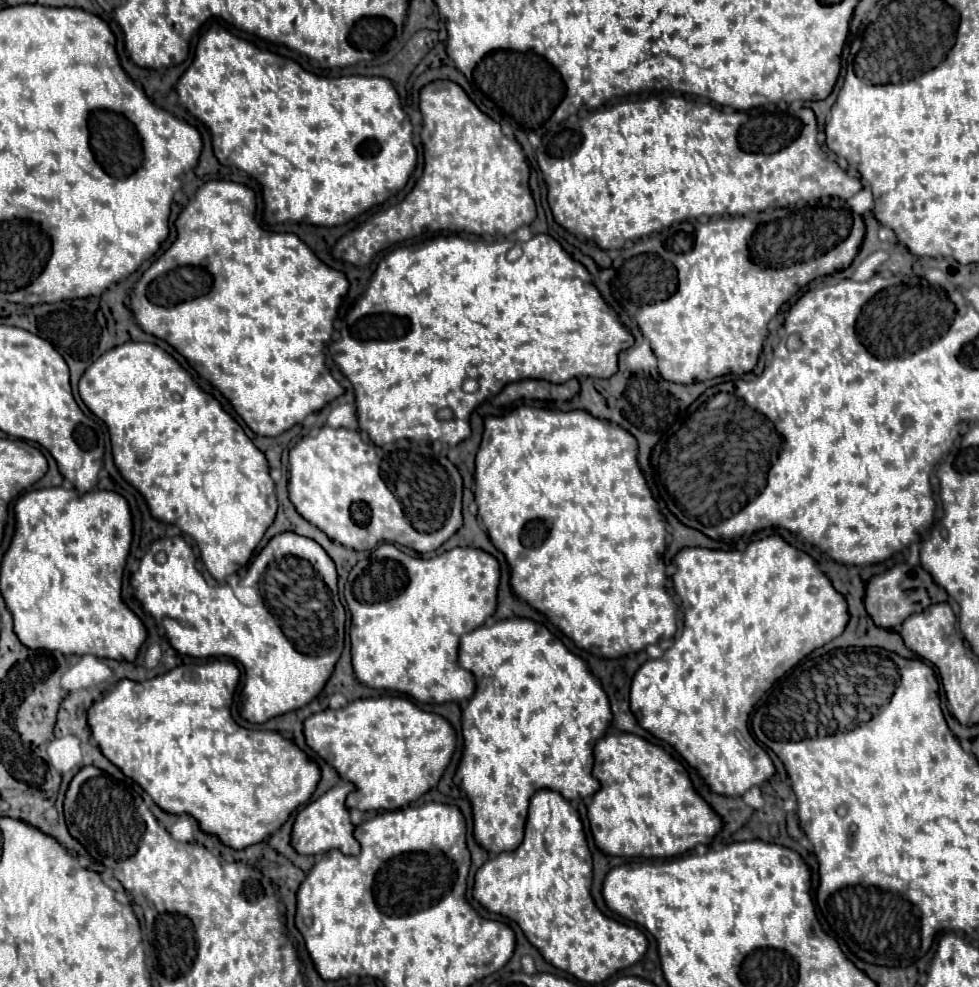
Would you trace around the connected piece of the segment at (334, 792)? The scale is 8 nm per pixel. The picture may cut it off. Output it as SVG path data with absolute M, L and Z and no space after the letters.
M341 781L339 785L335 785L333 789L329 789L325 795L321 795L317 801L307 803L293 825L293 835L291 835L291 843L293 847L303 853L303 855L317 855L321 851L329 851L329 849L341 849L345 855L359 855L361 845L355 839L353 831L355 825L351 823L349 817L349 809L345 807L345 799L347 795L355 789L353 783L349 781Z

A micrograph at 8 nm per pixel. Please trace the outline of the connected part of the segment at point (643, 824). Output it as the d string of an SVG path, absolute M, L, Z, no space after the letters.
M607 733L595 743L593 777L599 779L601 789L589 805L591 833L597 847L609 855L621 857L675 857L693 851L701 843L711 843L723 829L719 813L695 791L689 771L663 747L633 735L633 733Z

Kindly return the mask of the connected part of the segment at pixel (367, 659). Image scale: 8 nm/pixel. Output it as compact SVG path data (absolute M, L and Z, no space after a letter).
M383 543L379 545L367 559L359 561L347 579L345 585L345 599L347 605L351 609L351 655L353 655L353 669L355 675L361 683L373 687L373 689L391 689L391 691L399 691L405 695L411 695L413 699L421 701L421 703L445 703L445 701L461 701L463 697L469 699L475 693L475 677L465 671L459 661L457 661L457 651L459 651L459 639L463 633L471 633L473 629L481 627L497 609L497 589L499 589L499 579L501 579L501 565L499 561L489 555L483 549L475 549L475 547L455 547L449 549L437 557L431 559L421 559L421 557L411 557L403 551L399 551L393 543Z

